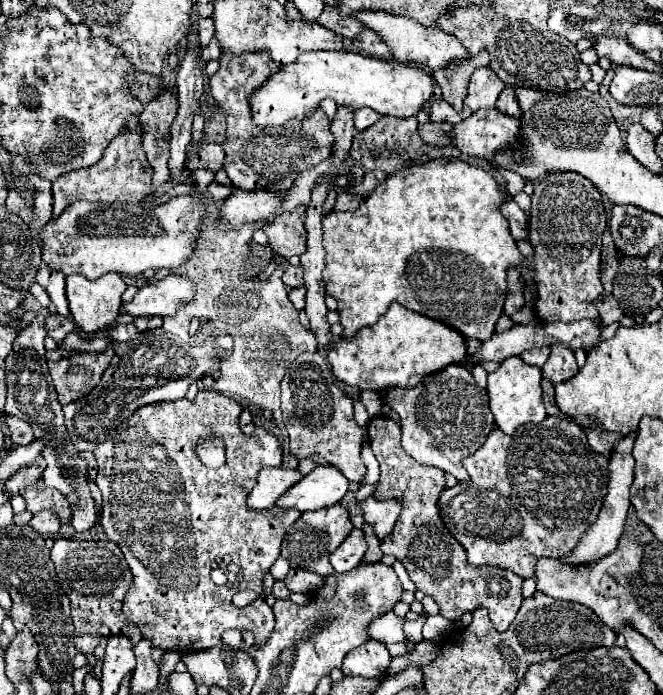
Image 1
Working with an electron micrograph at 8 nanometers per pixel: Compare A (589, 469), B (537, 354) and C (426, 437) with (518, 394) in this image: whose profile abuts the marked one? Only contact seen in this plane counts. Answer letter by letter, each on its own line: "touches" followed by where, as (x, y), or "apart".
A: touches (518, 426)
B: touches (529, 363)
C: touches (489, 406)

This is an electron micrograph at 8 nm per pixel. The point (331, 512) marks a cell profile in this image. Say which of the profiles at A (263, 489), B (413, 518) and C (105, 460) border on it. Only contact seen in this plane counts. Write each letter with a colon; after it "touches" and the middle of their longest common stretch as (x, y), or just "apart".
A: apart
B: apart
C: touches (285, 534)

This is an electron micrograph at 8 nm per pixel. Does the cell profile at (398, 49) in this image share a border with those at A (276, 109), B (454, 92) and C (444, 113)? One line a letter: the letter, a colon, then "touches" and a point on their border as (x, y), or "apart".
A: touches (414, 64)
B: touches (451, 66)
C: apart

